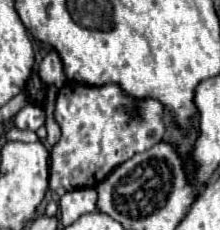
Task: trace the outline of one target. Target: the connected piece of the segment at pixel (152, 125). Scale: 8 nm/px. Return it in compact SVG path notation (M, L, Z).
M67 82L55 100L55 122L61 128L61 140L51 150L49 188L59 196L85 186L97 186L115 166L137 152L155 146L165 132L163 104L153 98L137 100L121 90L119 84L87 86Z

